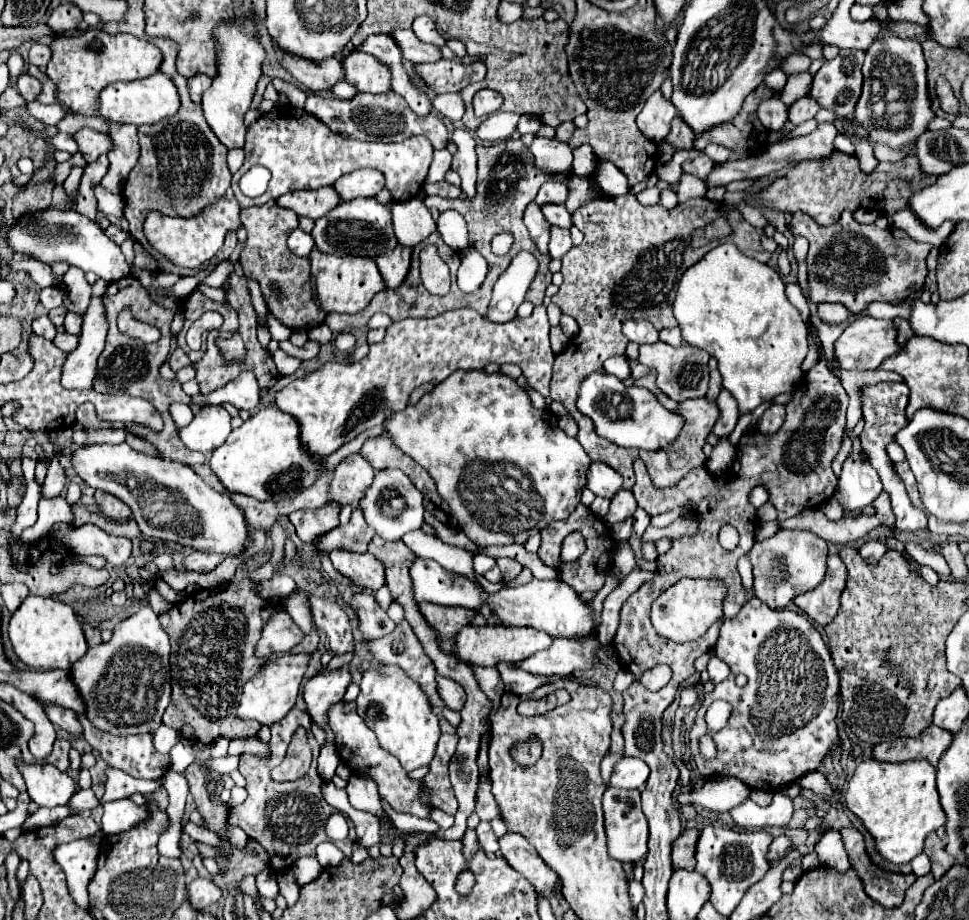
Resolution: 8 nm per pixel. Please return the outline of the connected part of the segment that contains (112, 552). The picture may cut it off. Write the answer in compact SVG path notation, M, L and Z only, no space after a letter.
M61 523L55 525L53 531L55 535L63 535L63 539L67 539L67 547L71 547L71 551L77 555L103 555L113 567L123 567L131 557L129 539L107 535L95 525L69 529L65 523Z

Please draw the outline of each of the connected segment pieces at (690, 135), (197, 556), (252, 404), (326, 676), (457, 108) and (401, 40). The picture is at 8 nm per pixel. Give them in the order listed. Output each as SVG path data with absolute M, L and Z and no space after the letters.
M677 115L673 119L673 125L671 125L671 135L667 137L667 141L671 145L675 145L677 149L693 149L693 139L695 139L695 131L681 119L681 115Z
M195 551L195 553L191 553L191 555L187 555L183 559L185 571L201 571L201 573L205 573L205 571L215 569L217 565L219 565L219 555L205 555L205 553L199 553L199 551Z
M243 371L235 381L227 383L223 389L217 389L209 395L197 393L191 397L191 405L221 405L221 403L233 403L237 409L253 411L259 403L259 383L257 377L251 371Z
M337 669L337 671L317 673L303 687L303 701L307 705L307 713L311 715L311 721L325 731L329 743L333 743L335 735L327 723L327 711L331 705L343 699L349 683L351 683L351 673L345 669Z
M445 93L445 95L437 95L433 101L433 107L447 119L457 121L463 117L465 113L465 105L459 93Z
M395 29L391 31L391 37L399 45L405 61L411 61L417 65L417 63L431 63L431 61L441 59L439 47L419 41L413 29Z

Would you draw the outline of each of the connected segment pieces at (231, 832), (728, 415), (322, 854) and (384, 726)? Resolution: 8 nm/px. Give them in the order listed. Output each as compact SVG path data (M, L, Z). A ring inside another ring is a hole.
M227 824L226 835L229 837L229 842L232 847L237 849L244 849L247 844L248 836L246 833L239 827L233 827Z
M723 389L719 393L717 407L721 411L721 417L717 419L717 423L715 423L715 427L713 427L711 433L723 433L723 435L727 435L727 431L733 431L735 423L737 423L737 403L735 403L733 395L727 389Z
M323 841L319 847L317 847L317 861L323 865L323 867L339 867L345 857L341 853L339 847L335 847L331 841Z
M379 667L363 673L361 693L357 697L357 713L365 725L375 731L379 745L395 755L407 771L425 767L435 755L435 741L439 739L439 719L433 715L427 697L419 685L403 675L399 667Z

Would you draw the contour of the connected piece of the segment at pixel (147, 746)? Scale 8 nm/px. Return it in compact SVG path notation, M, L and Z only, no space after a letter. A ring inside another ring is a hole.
M77 715L77 719L81 719L83 723L83 739L95 749L99 751L99 755L107 761L107 765L125 771L131 777L139 777L139 779L161 779L167 773L169 767L169 755L161 755L155 751L151 735L127 735L127 737L115 737L111 733L99 731L97 727L93 727L93 723L85 717L85 715Z

